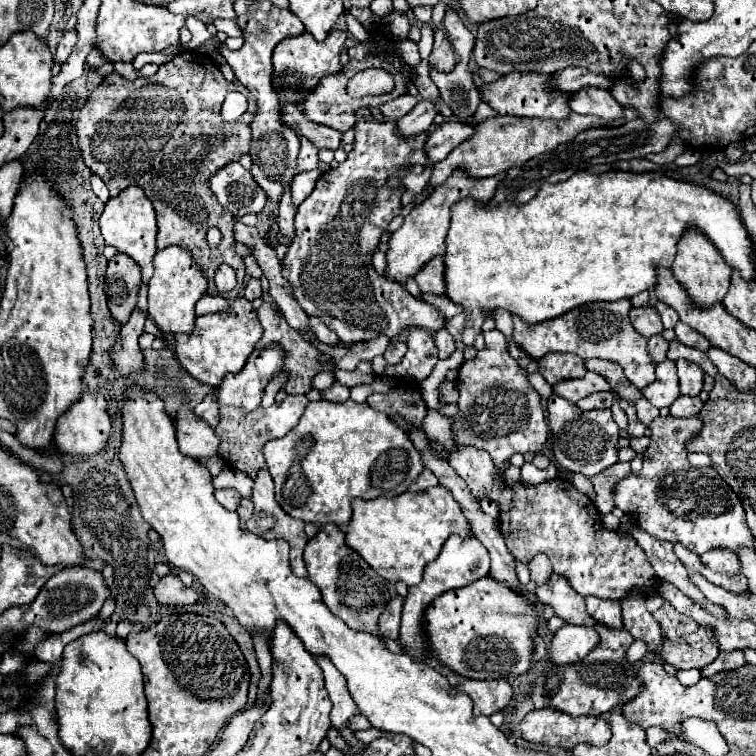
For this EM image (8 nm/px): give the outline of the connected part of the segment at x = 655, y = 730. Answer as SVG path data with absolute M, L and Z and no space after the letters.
M649 727L649 729L645 731L645 735L647 735L647 743L649 743L651 747L657 747L659 743L663 743L663 741L667 739L667 733L665 733L661 727Z

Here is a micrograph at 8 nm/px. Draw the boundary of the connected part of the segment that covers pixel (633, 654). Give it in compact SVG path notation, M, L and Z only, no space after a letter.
M635 641L635 643L629 647L629 651L627 651L627 659L629 659L631 663L635 663L635 661L643 659L647 651L649 651L649 647L647 647L643 641Z

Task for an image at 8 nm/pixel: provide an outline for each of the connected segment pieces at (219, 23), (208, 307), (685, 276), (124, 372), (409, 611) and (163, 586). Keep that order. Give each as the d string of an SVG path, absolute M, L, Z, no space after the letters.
M217 19L213 21L213 25L217 31L223 31L227 37L241 37L241 29L233 19Z
M203 295L199 301L197 301L197 307L195 307L195 313L197 315L205 315L207 313L215 313L223 311L229 307L229 301L221 295Z
M689 227L681 235L681 241L677 243L675 263L671 269L673 269L673 275L677 277L677 281L683 285L683 289L689 293L689 297L701 307L709 307L709 305L719 303L725 297L725 291L729 289L731 267L717 253L717 247L707 239L707 235L695 227Z
M135 309L129 323L121 327L117 341L111 347L111 361L115 369L121 373L121 377L141 373L145 369L145 359L139 349L139 335L143 333L143 323L145 315Z
M471 533L467 537L461 537L461 535L451 535L439 557L429 563L429 567L425 567L425 573L423 573L423 581L415 587L409 587L409 595L405 597L405 605L403 605L403 623L401 623L401 639L399 643L403 645L405 653L409 653L415 661L421 661L421 663L427 663L427 665L433 665L437 667L437 663L429 657L429 651L427 651L427 639L425 639L425 633L423 633L423 625L421 625L421 617L423 617L423 611L425 607L435 599L439 597L441 593L445 591L451 591L451 589L459 589L459 587L465 587L465 585L471 585L473 581L481 579L481 577L487 577L489 573L489 567L491 567L491 561L489 561L489 553L485 549L485 545Z
M177 573L161 577L153 593L161 605L191 605L197 601L197 591L193 587L185 587Z

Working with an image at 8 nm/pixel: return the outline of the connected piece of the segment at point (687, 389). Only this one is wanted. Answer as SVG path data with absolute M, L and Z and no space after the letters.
M679 359L677 361L677 373L679 373L679 385L683 395L699 395L703 391L703 369L695 365L693 361Z

